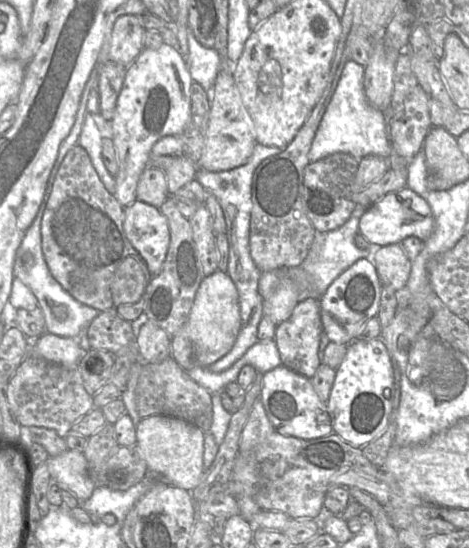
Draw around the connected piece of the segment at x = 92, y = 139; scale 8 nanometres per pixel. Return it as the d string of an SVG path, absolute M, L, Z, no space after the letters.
M88 111L85 114L82 130L79 136L78 144L88 153L94 169L106 190L115 194L115 177L110 175L102 160L102 136Z

